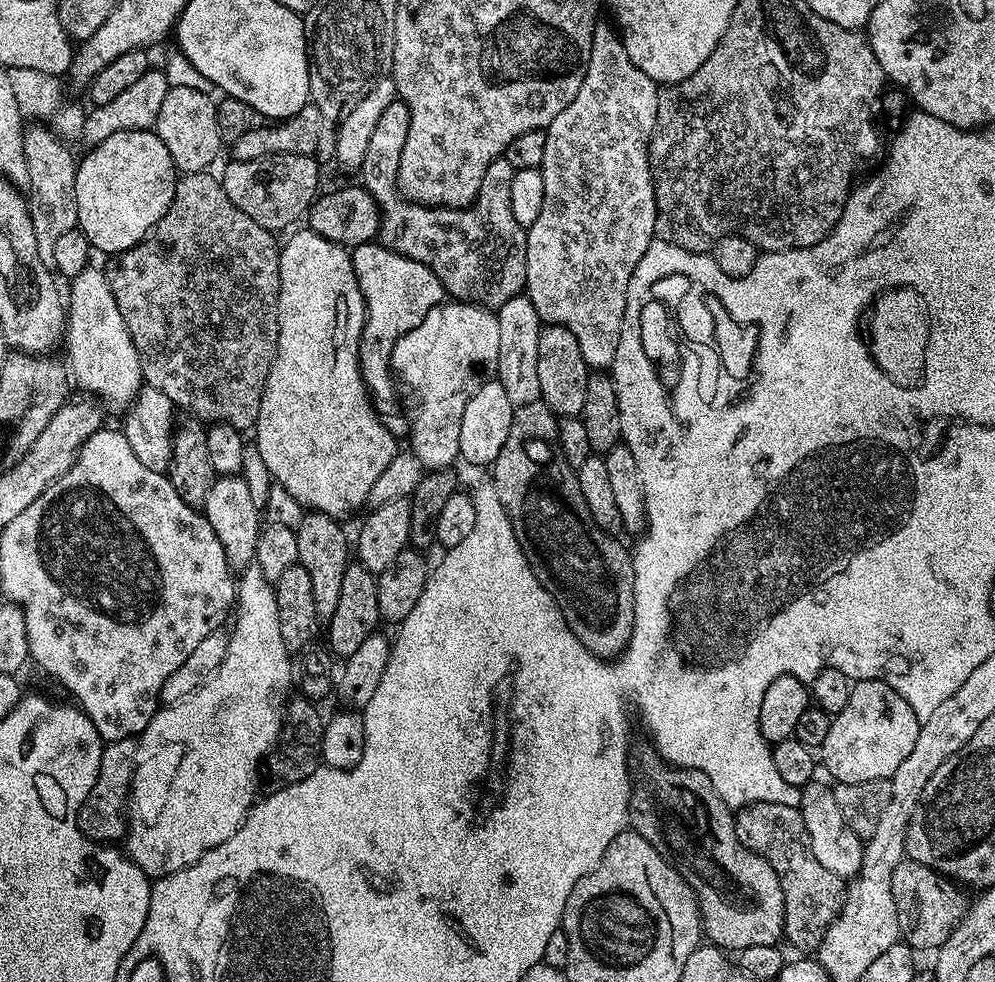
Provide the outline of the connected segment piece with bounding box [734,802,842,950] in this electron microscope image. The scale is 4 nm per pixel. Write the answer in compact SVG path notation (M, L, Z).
M758 802L747 804L745 808L735 813L736 833L738 842L758 854L770 864L774 874L778 874L780 885L784 891L784 934L783 939L789 940L796 948L819 949L826 930L831 926L832 920L840 911L842 903L841 877L830 874L818 858L814 858L814 850L810 846L810 834L806 834L806 822L802 818L799 808L782 806L778 802Z

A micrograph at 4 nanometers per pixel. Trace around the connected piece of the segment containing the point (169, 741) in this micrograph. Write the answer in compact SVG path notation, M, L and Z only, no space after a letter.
M254 562L239 573L234 612L235 616L237 615L236 625L230 628L226 658L222 658L222 662L217 666L216 671L188 699L179 700L177 704L157 708L154 718L150 718L150 726L146 726L146 730L140 733L138 737L136 755L132 766L130 799L126 805L126 841L128 840L126 854L150 878L169 876L186 866L196 864L198 858L202 858L202 854L222 846L238 831L248 817L249 808L257 803L256 775L262 772L262 761L275 748L277 740L280 739L280 730L283 728L286 719L286 705L290 699L288 687L291 684L293 687L294 684L294 676L292 680L293 657L286 650L286 642L282 642L282 630L278 626L278 602L276 601L275 587Z

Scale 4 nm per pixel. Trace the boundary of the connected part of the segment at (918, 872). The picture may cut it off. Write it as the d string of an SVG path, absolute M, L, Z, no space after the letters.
M907 858L900 860L898 866L894 866L894 874L890 874L890 894L894 894L894 910L898 914L898 926L903 943L913 950L941 948L946 938L950 938L952 929L957 928L964 919L964 914L970 907L970 900L964 897L963 891L965 892L965 889L959 883L953 882L947 876L941 876L922 862L914 862Z

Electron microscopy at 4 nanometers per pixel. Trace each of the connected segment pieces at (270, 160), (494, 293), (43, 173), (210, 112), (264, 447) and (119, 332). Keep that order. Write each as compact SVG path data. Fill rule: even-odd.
M274 154L257 160L232 160L225 166L224 173L219 173L218 179L226 190L226 198L230 198L246 218L254 218L258 226L276 234L279 228L291 229L295 220L305 219L321 191L320 171L322 165L315 156Z
M397 98L394 102L390 102L390 106L386 106L386 110L382 113L381 118L376 125L376 129L374 130L374 134L370 137L370 143L366 150L366 158L362 161L362 166L358 173L359 183L373 196L380 207L379 243L383 244L385 248L389 248L398 254L402 254L406 258L414 258L414 262L422 262L426 266L430 266L430 270L434 270L438 282L442 282L445 293L447 293L453 301L466 304L480 304L484 308L499 310L506 302L510 302L510 298L519 296L525 291L526 238L528 237L528 234L518 222L518 218L514 218L514 210L510 206L510 186L514 182L516 169L510 166L510 162L506 162L502 158L490 162L490 166L486 166L486 175L482 178L482 186L478 190L474 202L469 204L467 208L428 208L425 204L414 204L411 200L405 200L404 197L400 195L398 182L396 181L398 162L402 162L402 146L406 146L406 134L410 134L410 110L400 101L400 99Z
M29 127L24 134L24 148L26 165L29 170L29 184L26 189L26 199L28 202L28 213L34 222L34 238L38 241L38 258L42 258L42 266L54 269L54 250L58 243L58 238L70 230L78 227L78 202L76 201L76 165L77 157L72 157L72 152L67 143L56 134L51 127L32 128Z
M177 84L169 87L162 110L158 110L155 133L162 138L166 150L170 150L170 158L174 162L177 173L203 172L211 169L216 155L222 149L222 141L218 134L217 101L206 92L199 92L190 86Z
M293 231L291 233L293 236L288 241L283 241L280 249L280 297L278 298L280 333L276 343L276 356L272 360L272 369L266 378L262 406L258 410L258 418L256 419L254 429L256 452L260 455L265 470L273 476L271 479L282 485L299 504L304 505L305 509L315 510L327 516L345 518L344 516L358 511L360 507L363 509L367 505L370 486L374 486L374 482L378 482L378 474L382 474L382 470L386 470L386 466L390 466L390 462L396 457L398 441L395 436L390 434L390 430L386 430L386 426L382 426L380 415L376 413L376 407L372 405L368 387L364 385L364 379L360 373L360 339L364 329L364 299L362 298L362 290L358 286L358 278L354 274L351 251L343 248L340 244L322 238L316 232L303 231Z
M95 266L71 277L72 289L66 292L66 364L70 376L85 388L89 397L95 398L109 413L123 413L140 393L144 384L138 350L126 330L126 322L114 302L112 287L107 275Z

